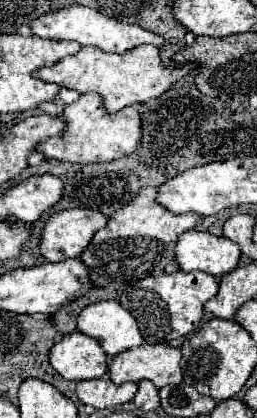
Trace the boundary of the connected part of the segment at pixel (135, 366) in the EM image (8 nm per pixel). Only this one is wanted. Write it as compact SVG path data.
M149 345L135 347L115 355L109 363L109 379L113 383L141 383L141 379L151 381L157 389L167 385L179 385L181 375L181 351L169 345Z

